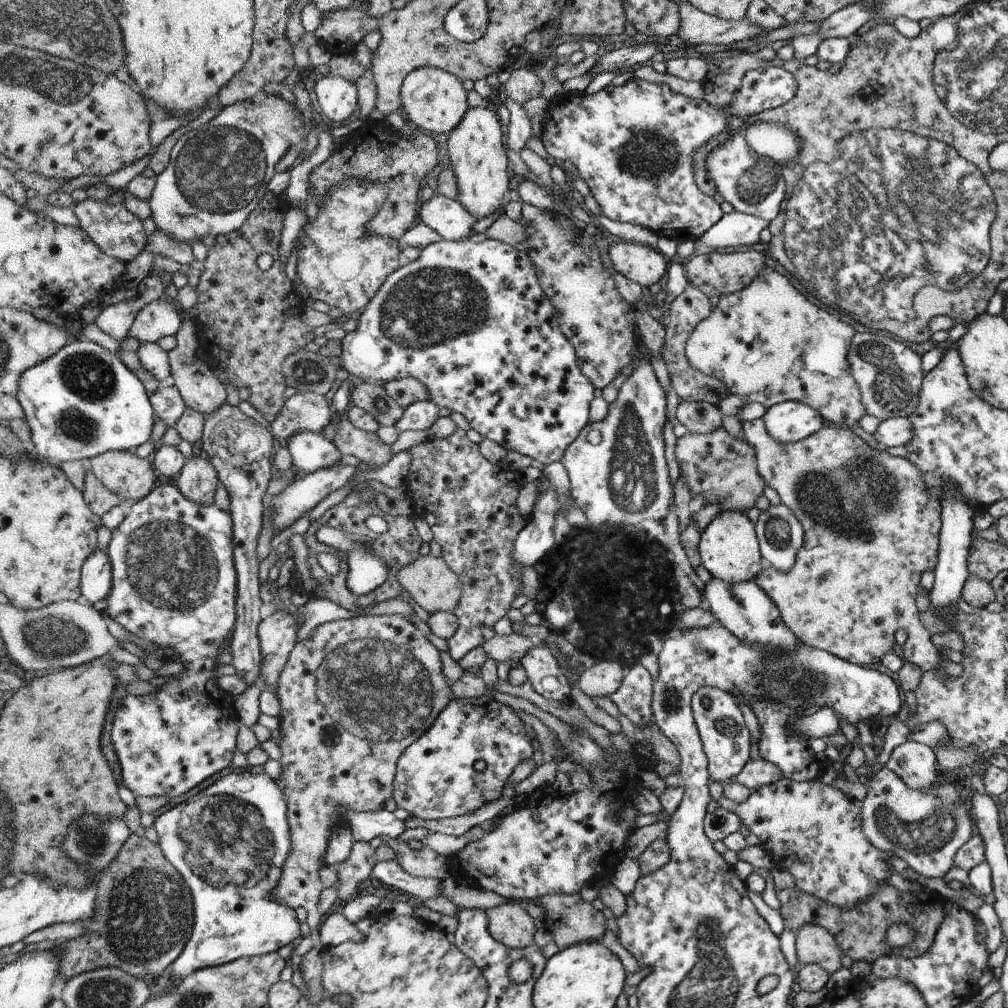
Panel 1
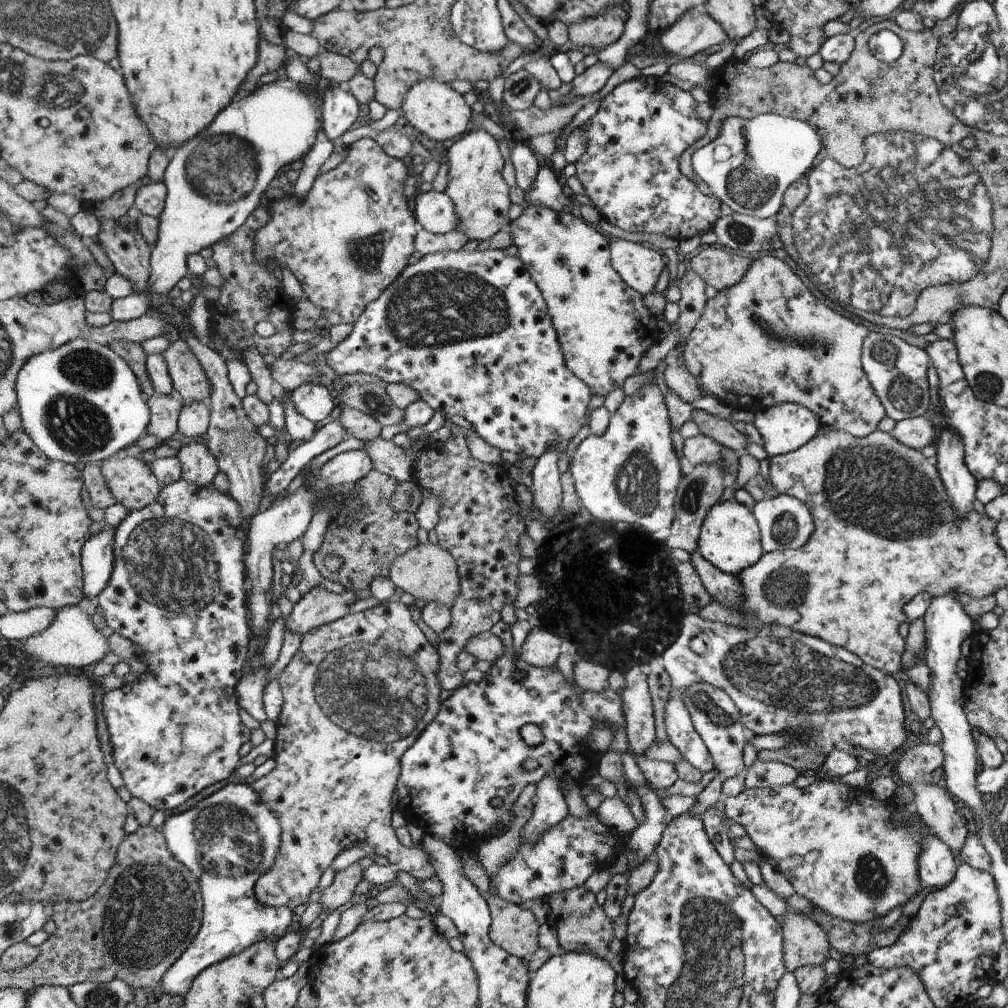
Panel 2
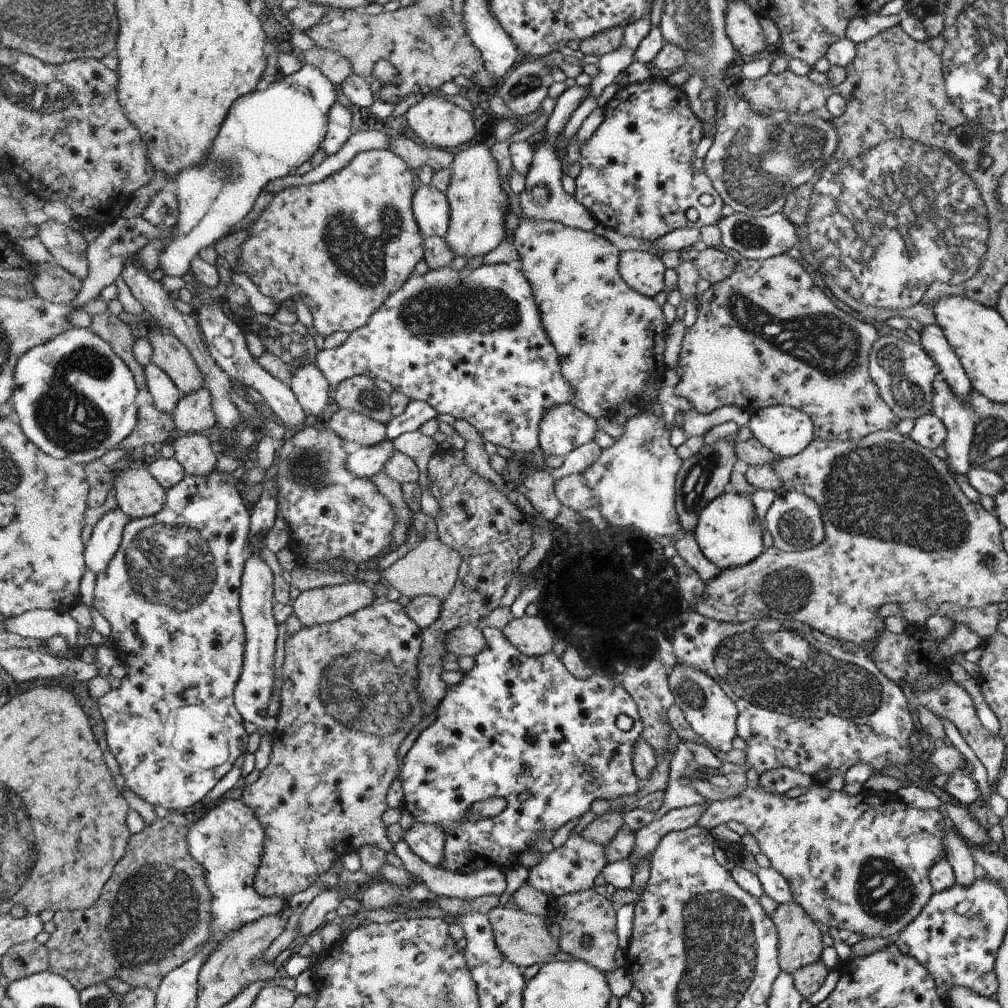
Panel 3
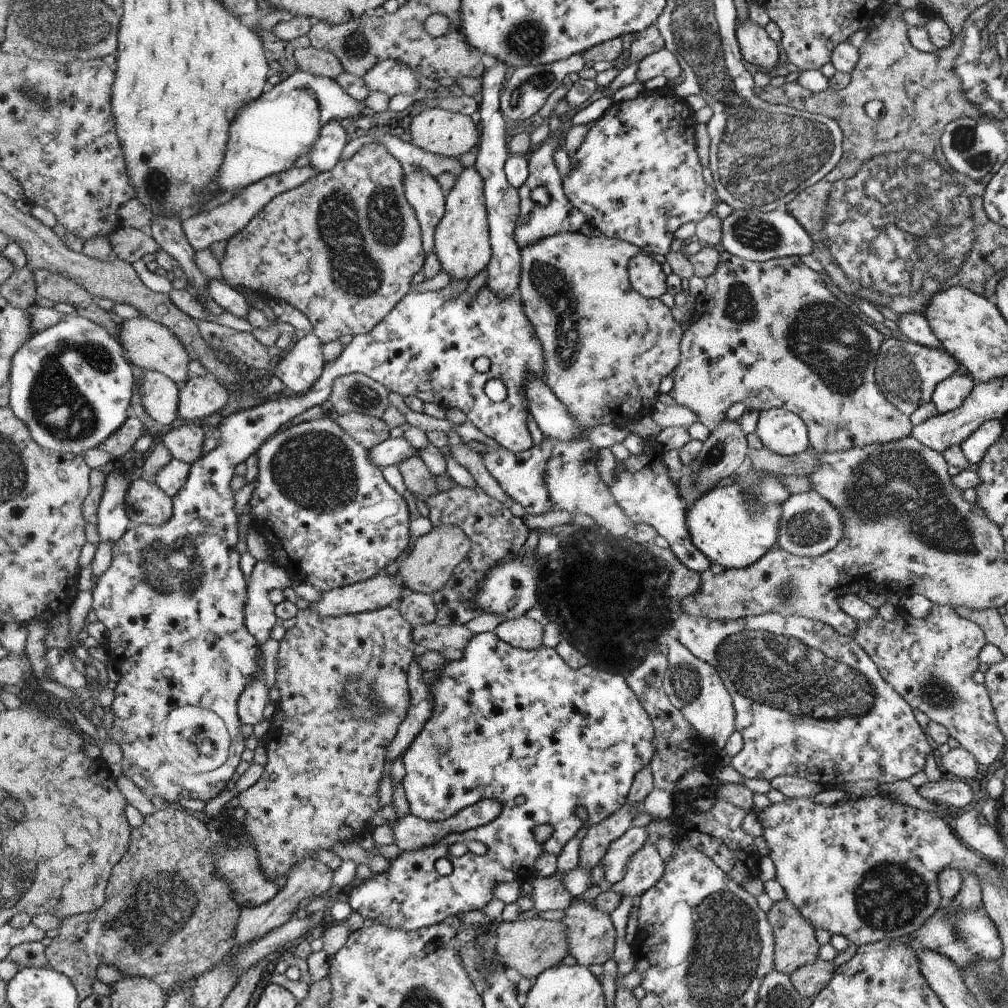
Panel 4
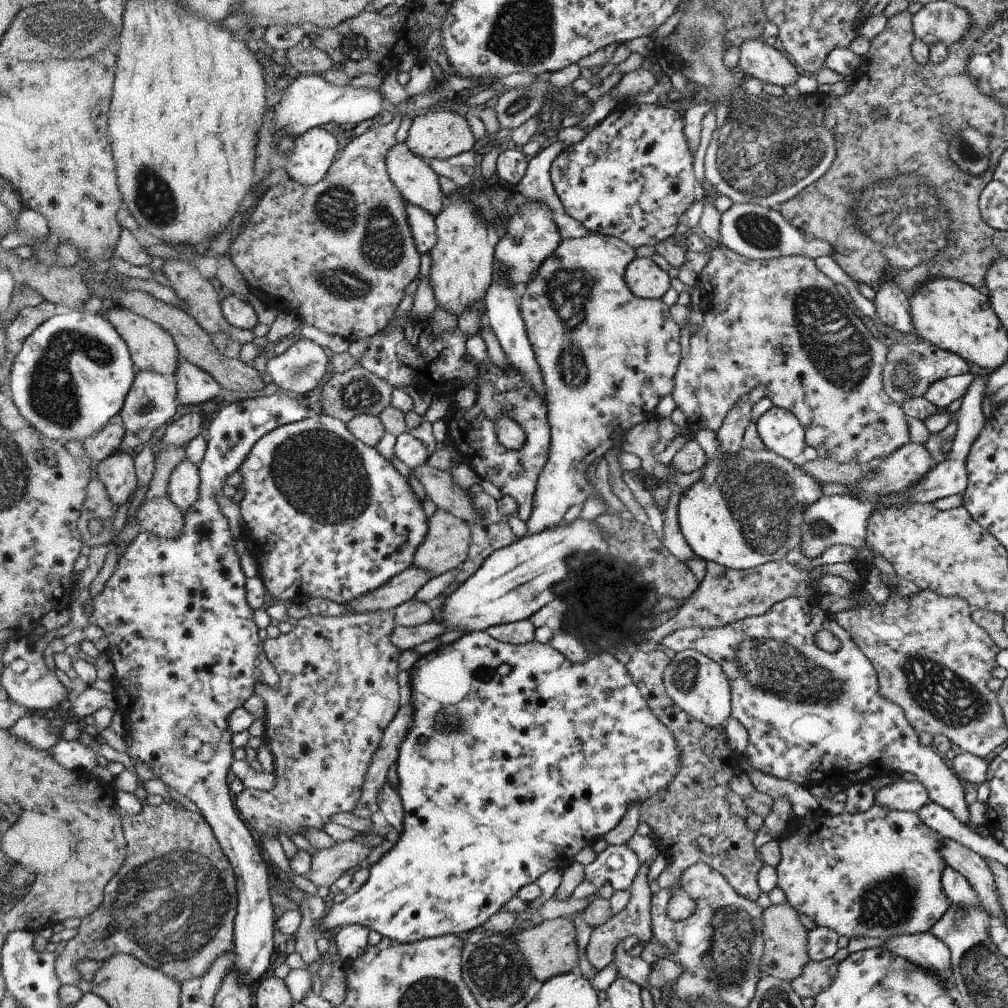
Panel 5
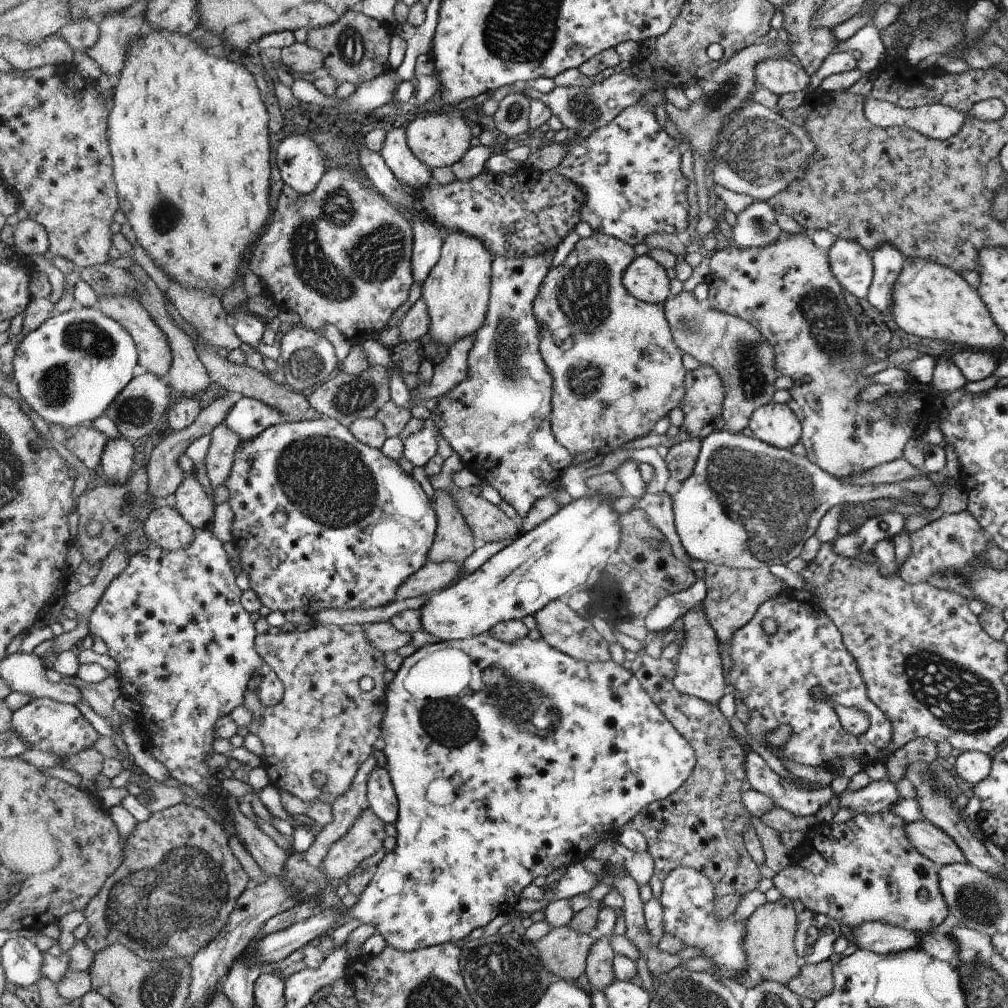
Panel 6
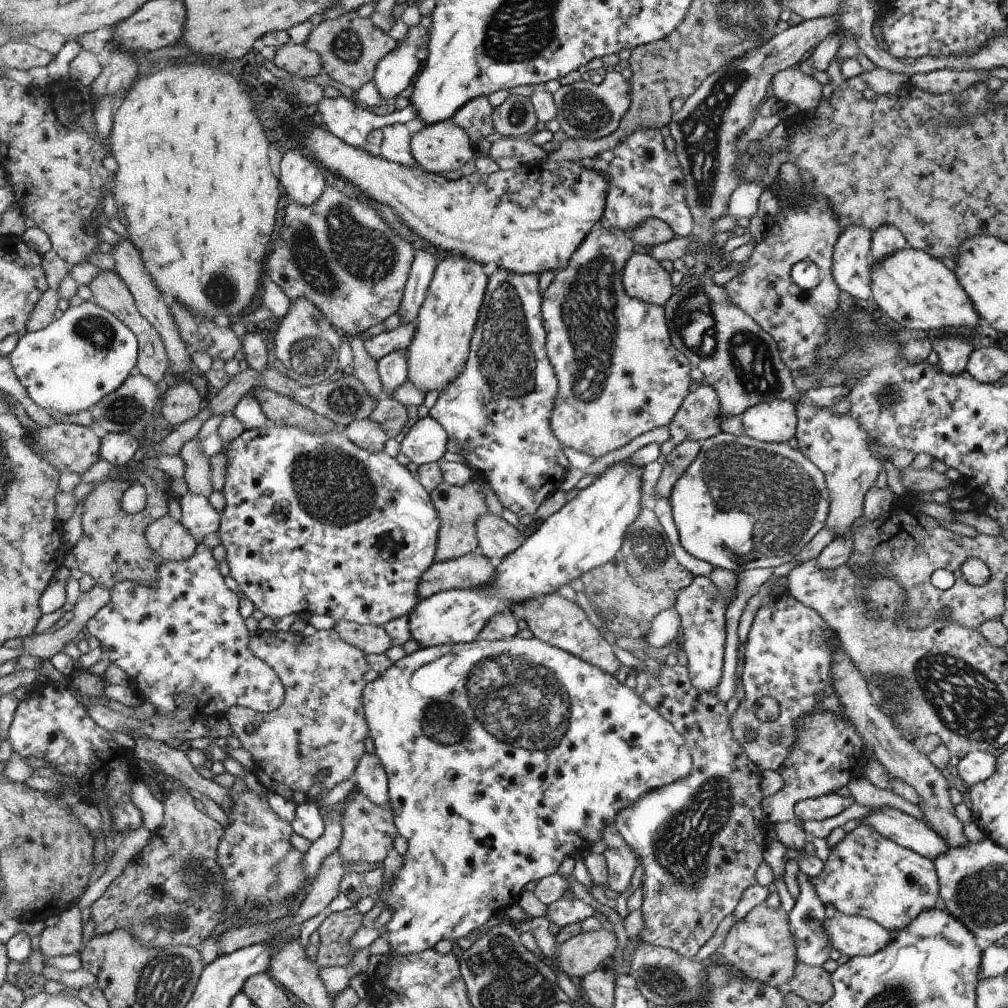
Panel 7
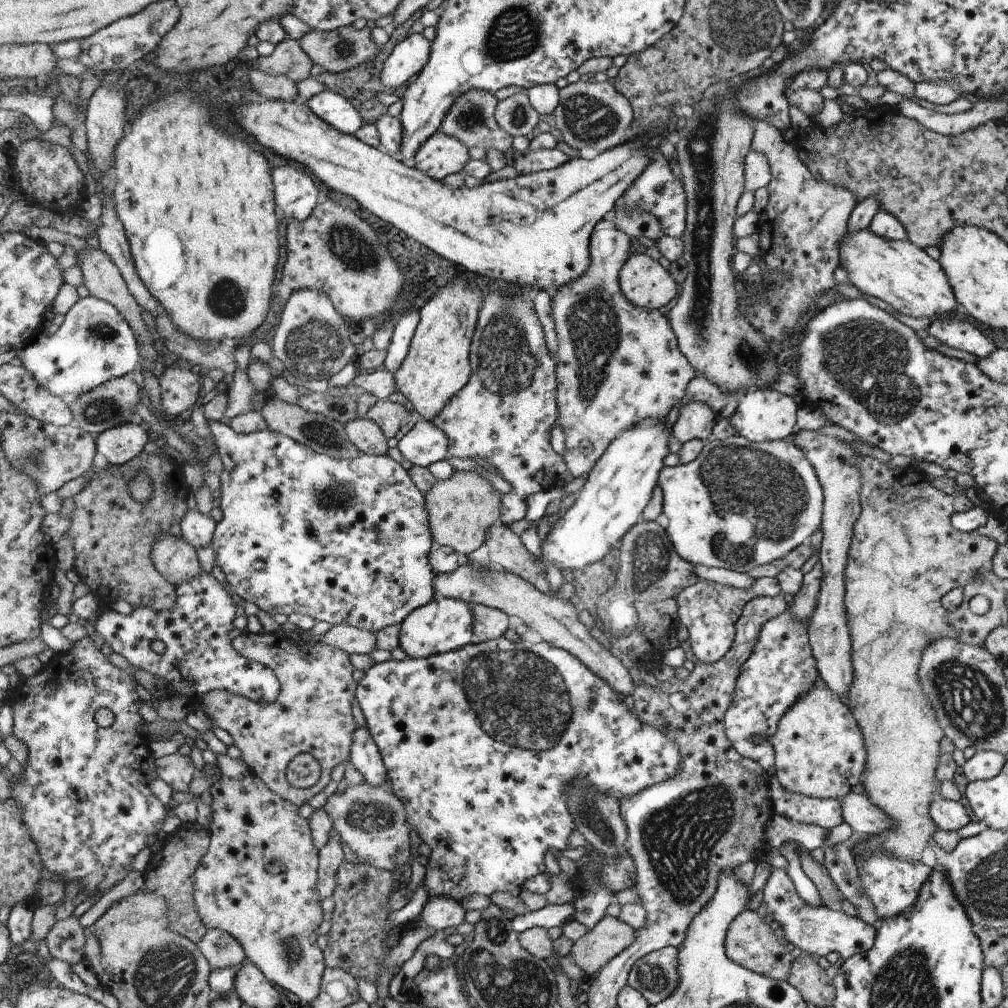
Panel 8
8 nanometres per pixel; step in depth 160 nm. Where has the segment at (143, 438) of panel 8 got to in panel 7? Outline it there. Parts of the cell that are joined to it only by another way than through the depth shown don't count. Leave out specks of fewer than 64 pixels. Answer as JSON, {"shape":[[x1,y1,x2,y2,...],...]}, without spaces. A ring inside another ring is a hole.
{"shape":[[101,433,100,458,110,464,124,467,133,461,138,450,138,438,129,433]]}

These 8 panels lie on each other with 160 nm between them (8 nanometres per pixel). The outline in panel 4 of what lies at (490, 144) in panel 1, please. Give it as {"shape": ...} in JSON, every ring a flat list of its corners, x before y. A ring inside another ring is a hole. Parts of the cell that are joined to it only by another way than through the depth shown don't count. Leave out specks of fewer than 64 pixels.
{"shape":[[467,167,457,177,455,186,445,195,445,213,436,225,434,252,451,280,472,280,489,266,492,258,484,186,485,180,476,168]]}

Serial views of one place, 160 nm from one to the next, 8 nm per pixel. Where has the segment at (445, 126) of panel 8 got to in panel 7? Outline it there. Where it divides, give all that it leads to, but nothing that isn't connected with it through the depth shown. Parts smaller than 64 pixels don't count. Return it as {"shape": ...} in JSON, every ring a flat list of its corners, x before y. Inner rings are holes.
{"shape":[[486,96,470,100,460,111,451,118,454,124,466,130,470,140,476,143,494,132,492,128,492,106]]}

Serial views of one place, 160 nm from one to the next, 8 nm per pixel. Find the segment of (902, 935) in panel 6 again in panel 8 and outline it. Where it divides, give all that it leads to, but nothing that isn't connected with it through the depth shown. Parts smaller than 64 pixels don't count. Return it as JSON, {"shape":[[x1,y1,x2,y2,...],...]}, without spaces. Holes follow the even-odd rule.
{"shape":[[772,867,772,874,762,889,768,914,774,922,780,924,779,934,800,948,802,954,815,958,826,957,831,952,838,952,845,960,874,948,877,927,866,924,861,918,848,916,844,911,834,911,825,905,810,906,800,900,792,880,785,869]]}

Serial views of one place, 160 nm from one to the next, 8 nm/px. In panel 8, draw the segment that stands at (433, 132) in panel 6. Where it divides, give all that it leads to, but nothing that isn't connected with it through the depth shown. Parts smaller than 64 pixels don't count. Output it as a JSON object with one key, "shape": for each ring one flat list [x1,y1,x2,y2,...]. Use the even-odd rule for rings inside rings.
{"shape":[[437,131,414,156,415,168,434,180,443,181,446,176,463,171,468,160,468,146,457,137]]}

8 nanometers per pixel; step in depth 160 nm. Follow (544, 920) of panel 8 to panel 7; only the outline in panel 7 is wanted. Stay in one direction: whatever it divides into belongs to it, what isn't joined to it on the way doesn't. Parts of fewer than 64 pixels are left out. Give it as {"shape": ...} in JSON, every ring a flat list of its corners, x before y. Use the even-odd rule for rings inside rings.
{"shape":[[559,899,554,904,548,905,546,910,546,918,548,921,558,924,561,928,572,925,573,923,587,920,590,917,595,917,598,913,592,906,582,902,582,900,562,900]]}

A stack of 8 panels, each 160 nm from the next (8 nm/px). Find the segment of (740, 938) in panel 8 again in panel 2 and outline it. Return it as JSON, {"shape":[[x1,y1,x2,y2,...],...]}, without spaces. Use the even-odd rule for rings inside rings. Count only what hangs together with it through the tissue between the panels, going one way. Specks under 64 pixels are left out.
{"shape":[[788,908,783,915,786,968,792,973,805,965,823,965,831,947,827,932,804,913]]}

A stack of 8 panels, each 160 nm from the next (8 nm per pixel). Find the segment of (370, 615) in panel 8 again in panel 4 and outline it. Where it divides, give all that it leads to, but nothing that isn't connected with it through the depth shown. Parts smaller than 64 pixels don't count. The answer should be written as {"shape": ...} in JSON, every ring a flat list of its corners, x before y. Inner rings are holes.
{"shape":[[325,416,313,418,310,421,291,426,284,432,278,432,268,438,257,450,258,475,255,478,255,488,248,504,249,510,254,515,253,528,265,537,269,548,275,552,274,558,280,555,280,558,284,558,284,560,286,557,290,561,292,560,298,570,298,578,293,581,294,584,305,582,310,583,322,593,333,591,376,576,380,570,384,570,388,564,392,564,394,560,398,560,398,556,402,556,406,552,406,546,410,542,410,528,408,528,410,526,410,510,408,510,408,518,406,518,408,506,406,506,404,498,384,480,380,467,370,460,369,452,370,450,366,450,358,441,355,441,337,421]]}

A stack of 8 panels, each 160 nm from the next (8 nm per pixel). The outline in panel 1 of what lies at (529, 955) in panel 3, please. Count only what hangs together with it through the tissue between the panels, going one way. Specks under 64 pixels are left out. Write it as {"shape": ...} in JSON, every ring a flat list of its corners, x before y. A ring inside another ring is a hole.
{"shape":[[507,901,484,912,488,914,489,932,494,940,511,949,525,949,533,944,534,920,516,901]]}

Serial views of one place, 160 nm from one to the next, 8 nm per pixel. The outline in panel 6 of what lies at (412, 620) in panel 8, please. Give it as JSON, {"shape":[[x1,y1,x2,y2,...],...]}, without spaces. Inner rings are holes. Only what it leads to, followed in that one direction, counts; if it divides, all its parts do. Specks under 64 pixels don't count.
{"shape":[[591,491,589,495,562,506,557,515,531,532,522,532,474,573,462,577,457,583,438,591,438,594,431,594,428,602,420,609,422,629,441,641,470,639,489,632,498,623,534,615,554,600,566,597,582,582,586,582,593,570,604,568,608,558,619,548,620,516,610,504,610,497,613,496]]}

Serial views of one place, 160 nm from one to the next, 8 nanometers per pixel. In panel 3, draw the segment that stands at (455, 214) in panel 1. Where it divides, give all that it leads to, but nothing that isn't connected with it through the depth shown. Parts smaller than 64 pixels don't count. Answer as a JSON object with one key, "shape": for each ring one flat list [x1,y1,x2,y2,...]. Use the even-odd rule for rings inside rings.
{"shape":[[432,183,421,185,413,198,414,216,421,232,428,237,444,237,449,223,449,202]]}

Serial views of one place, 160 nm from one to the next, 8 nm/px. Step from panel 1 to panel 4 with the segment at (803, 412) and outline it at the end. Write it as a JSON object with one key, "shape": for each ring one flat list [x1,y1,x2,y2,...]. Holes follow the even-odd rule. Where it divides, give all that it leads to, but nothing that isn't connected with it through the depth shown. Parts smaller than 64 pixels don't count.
{"shape":[[788,409,761,411,755,432,764,447,779,455,792,456,810,449,808,425]]}

